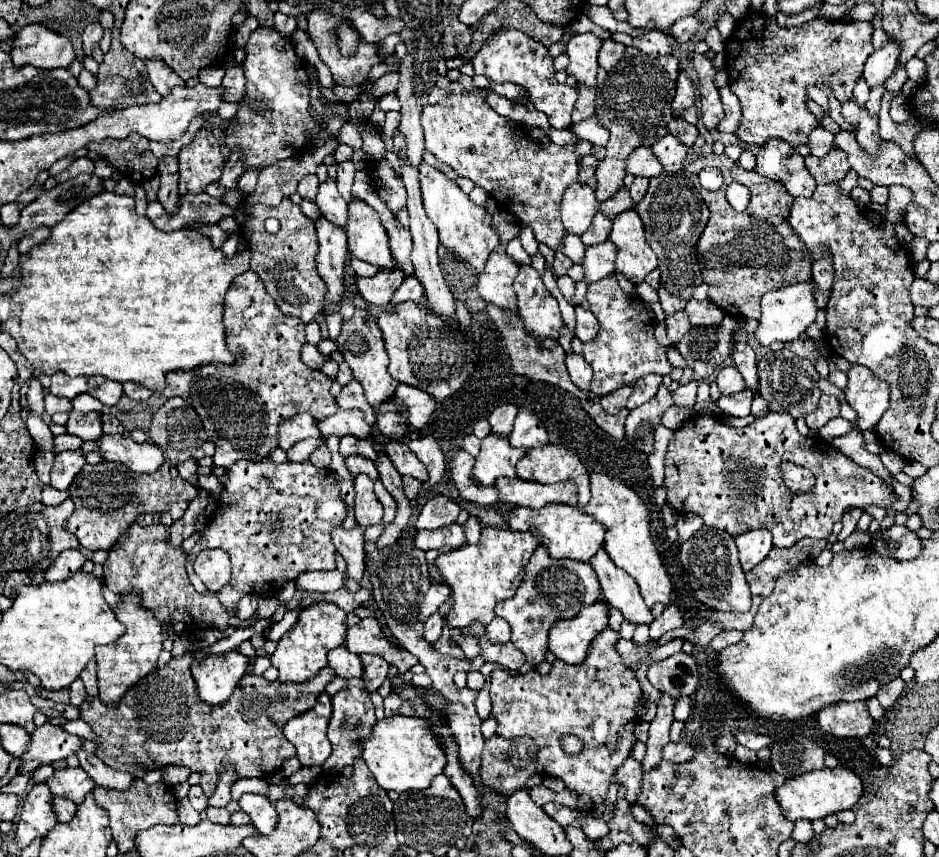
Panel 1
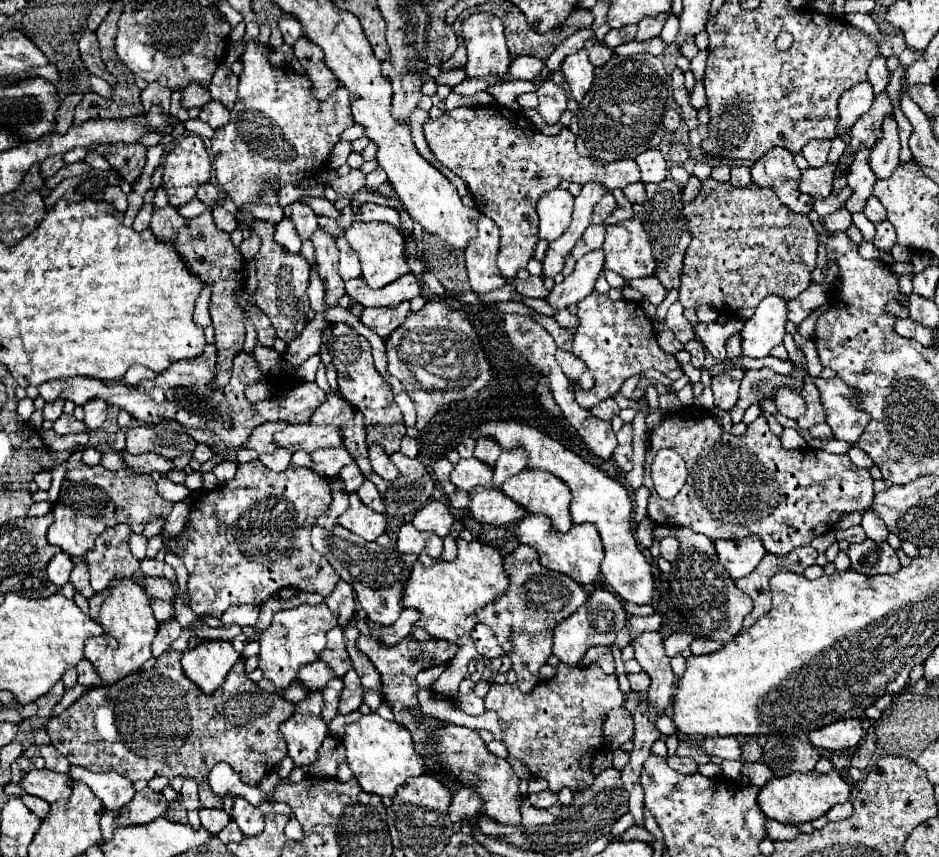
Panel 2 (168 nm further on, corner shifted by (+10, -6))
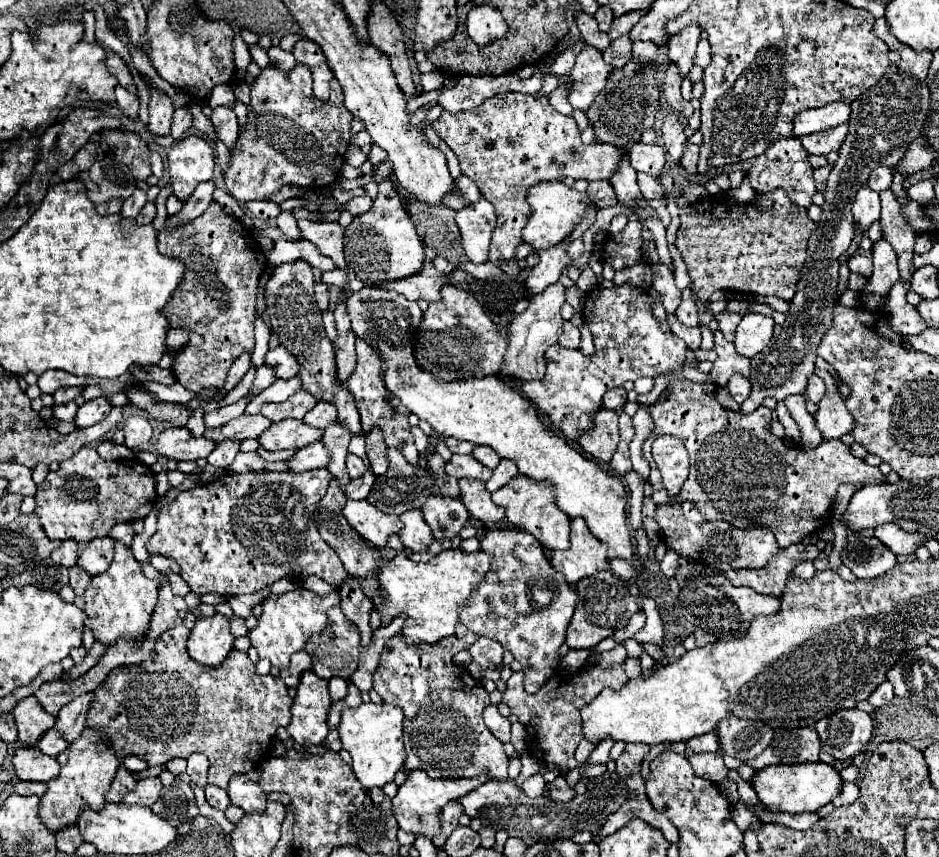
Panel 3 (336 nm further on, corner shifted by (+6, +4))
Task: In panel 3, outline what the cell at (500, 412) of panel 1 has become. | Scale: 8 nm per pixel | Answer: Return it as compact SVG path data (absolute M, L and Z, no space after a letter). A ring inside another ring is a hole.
M475 446L473 448L473 456L481 462L481 464L485 464L487 468L491 468L491 470L495 470L497 468L497 464L499 464L499 454L495 454L495 450L491 450L489 446Z

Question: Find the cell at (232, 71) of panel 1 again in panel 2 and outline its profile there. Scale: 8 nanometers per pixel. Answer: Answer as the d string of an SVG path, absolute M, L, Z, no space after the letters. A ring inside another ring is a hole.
M211 100L211 102L207 102L207 104L203 106L199 118L201 118L203 122L207 122L213 130L217 130L217 128L223 128L223 126L227 124L227 120L229 120L229 110L227 110L221 102Z

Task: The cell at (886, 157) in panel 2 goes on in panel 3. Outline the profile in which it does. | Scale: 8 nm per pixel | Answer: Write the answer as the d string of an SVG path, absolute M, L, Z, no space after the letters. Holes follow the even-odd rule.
M879 166L871 172L867 186L871 186L871 190L875 190L875 192L881 192L881 190L891 188L891 180L893 180L893 170L887 166Z

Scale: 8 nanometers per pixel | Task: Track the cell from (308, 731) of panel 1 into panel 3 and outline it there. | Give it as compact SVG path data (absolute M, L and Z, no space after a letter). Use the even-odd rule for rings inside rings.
M307 670L301 676L291 706L291 724L287 726L289 736L301 746L313 746L327 738L327 714L331 708L327 684L329 680L319 678L313 670Z

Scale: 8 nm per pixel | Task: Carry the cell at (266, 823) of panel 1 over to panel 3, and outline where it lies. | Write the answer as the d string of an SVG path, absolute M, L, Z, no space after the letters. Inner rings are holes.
M235 774L229 782L227 794L231 798L231 804L243 808L247 814L249 812L263 812L267 806L267 796L265 792L259 788L257 782L247 780L241 774Z

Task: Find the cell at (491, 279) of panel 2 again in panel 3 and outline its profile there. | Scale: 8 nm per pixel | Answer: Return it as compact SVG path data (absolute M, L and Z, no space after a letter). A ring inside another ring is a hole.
M479 198L475 204L463 208L455 216L465 254L475 264L485 264L489 258L489 244L491 234L495 230L495 208L485 198Z

